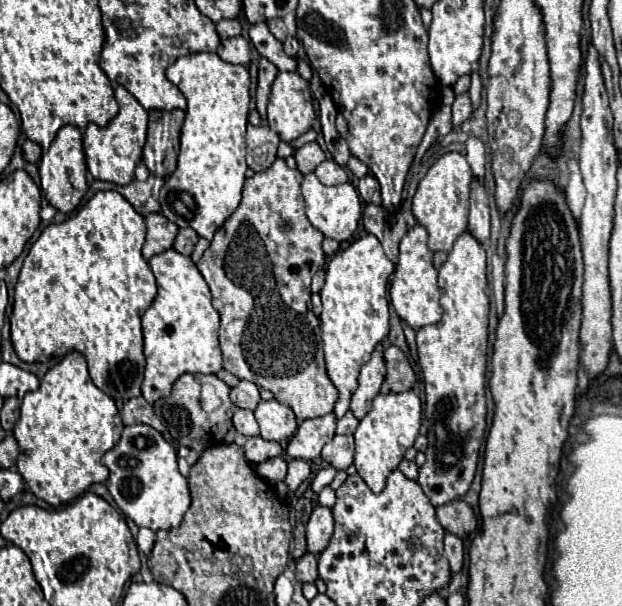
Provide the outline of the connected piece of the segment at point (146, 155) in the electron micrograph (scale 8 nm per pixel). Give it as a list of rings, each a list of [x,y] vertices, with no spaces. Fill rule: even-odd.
[[[181,109],[149,112],[149,128],[147,128],[147,144],[143,148],[143,162],[151,174],[165,178],[174,172],[184,118],[185,112]]]

